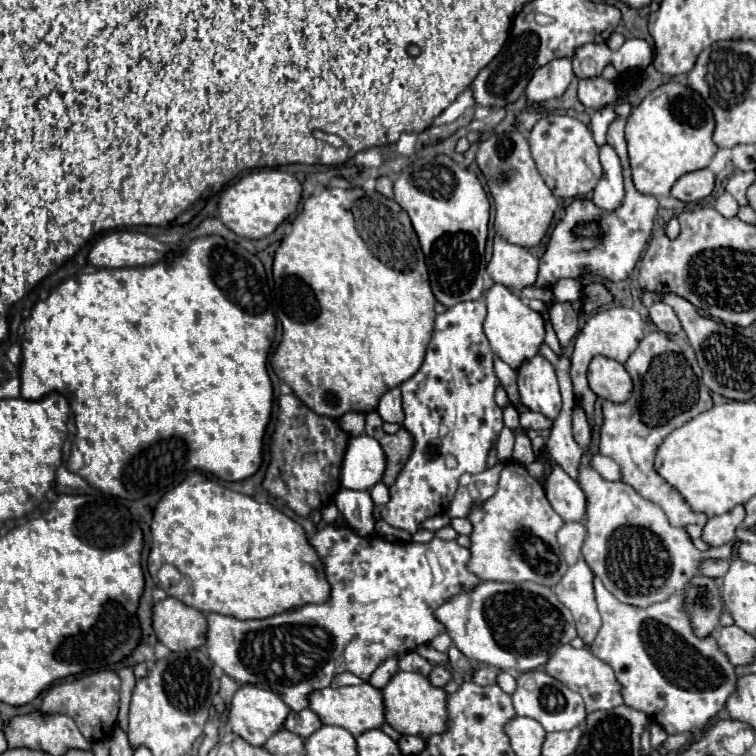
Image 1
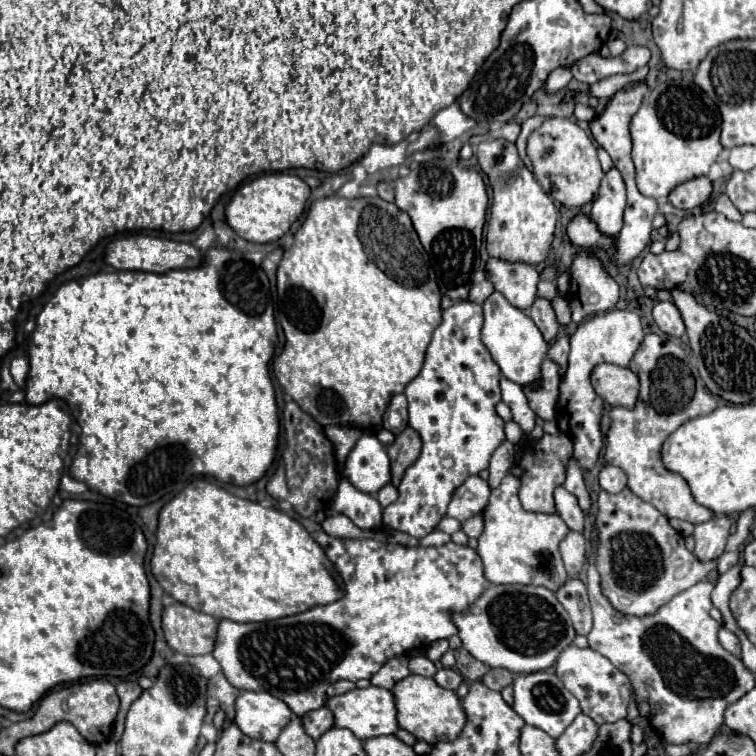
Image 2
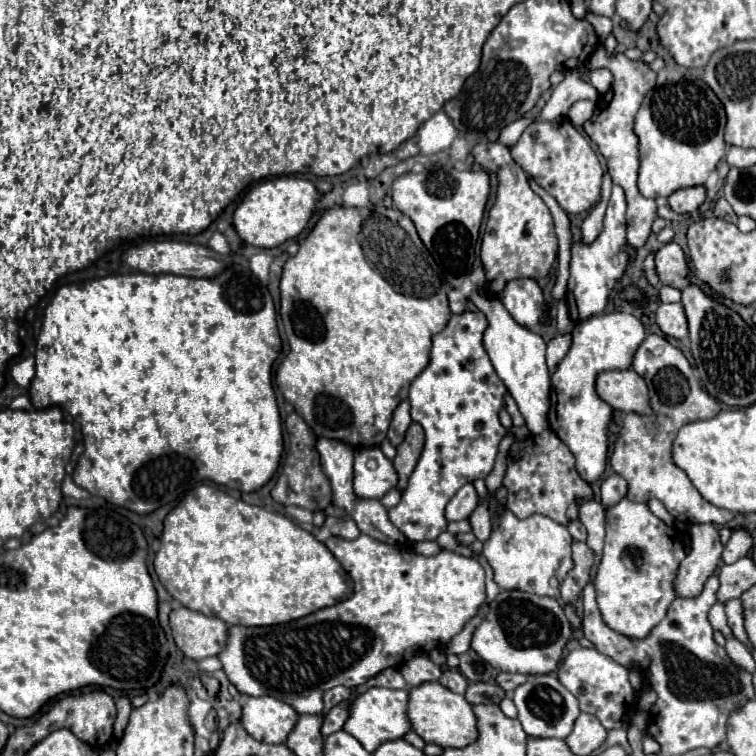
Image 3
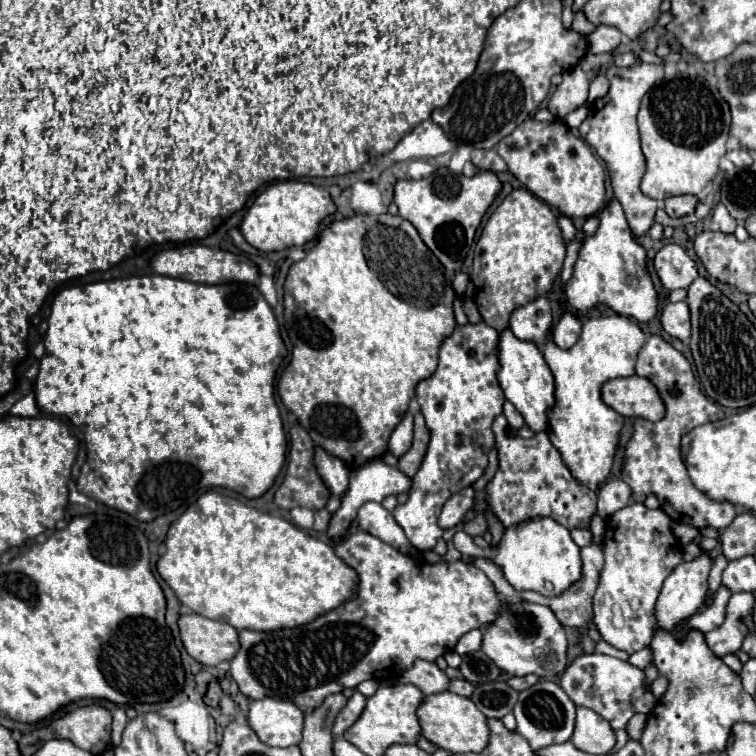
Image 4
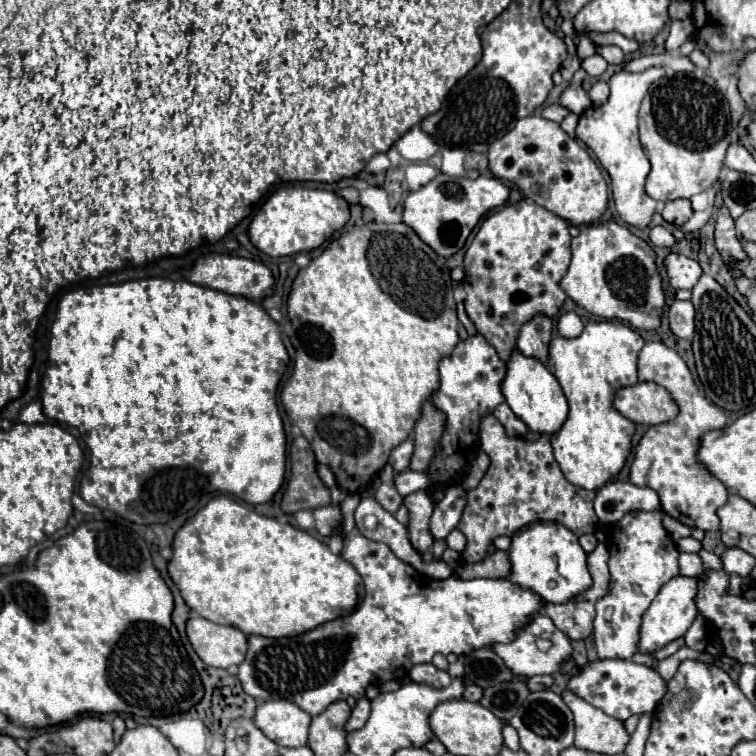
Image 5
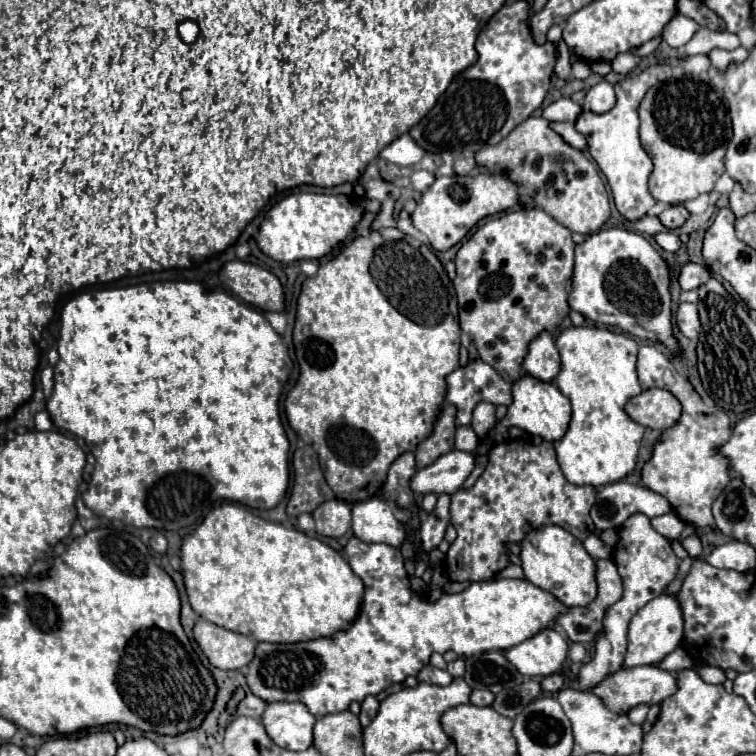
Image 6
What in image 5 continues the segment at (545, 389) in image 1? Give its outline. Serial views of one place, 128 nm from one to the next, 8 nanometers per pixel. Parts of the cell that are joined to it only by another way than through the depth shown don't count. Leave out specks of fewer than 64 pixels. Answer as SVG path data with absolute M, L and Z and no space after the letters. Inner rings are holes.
M566 312L558 320L558 334L564 338L576 338L584 330L584 324L576 312Z

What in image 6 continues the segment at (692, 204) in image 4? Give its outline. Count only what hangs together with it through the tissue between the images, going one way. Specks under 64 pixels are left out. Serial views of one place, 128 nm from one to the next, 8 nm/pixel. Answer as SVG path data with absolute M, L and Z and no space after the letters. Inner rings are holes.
M676 204L676 206L668 206L658 218L660 218L660 222L662 222L666 228L676 230L676 228L680 228L680 226L688 220L688 216L690 216L690 212L688 212L682 204Z

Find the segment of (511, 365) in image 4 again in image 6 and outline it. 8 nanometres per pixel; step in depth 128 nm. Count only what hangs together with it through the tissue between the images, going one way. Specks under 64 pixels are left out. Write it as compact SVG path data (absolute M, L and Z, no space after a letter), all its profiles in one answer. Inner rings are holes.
M522 374L514 384L512 384L512 404L508 406L508 414L502 422L498 422L496 426L496 434L502 436L506 434L506 430L510 426L518 426L530 434L542 436L544 440L560 440L564 436L564 432L568 430L568 422L570 422L570 400L552 384L552 382L544 382L538 380L530 374Z

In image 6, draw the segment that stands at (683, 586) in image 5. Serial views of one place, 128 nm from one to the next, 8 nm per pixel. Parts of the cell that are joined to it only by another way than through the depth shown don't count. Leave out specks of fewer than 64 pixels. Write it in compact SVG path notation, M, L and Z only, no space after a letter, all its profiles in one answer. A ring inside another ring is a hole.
M660 594L650 600L630 622L628 628L628 652L624 666L642 666L642 664L656 664L666 654L670 654L676 646L682 644L684 638L684 614L676 594Z

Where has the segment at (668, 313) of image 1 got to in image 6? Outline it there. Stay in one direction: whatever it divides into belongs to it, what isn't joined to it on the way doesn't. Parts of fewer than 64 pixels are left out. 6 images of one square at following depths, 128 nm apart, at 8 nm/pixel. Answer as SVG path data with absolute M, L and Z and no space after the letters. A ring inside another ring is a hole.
M682 302L676 310L676 324L680 328L680 332L690 338L690 340L698 340L698 332L700 332L700 320L698 320L698 310L695 304Z

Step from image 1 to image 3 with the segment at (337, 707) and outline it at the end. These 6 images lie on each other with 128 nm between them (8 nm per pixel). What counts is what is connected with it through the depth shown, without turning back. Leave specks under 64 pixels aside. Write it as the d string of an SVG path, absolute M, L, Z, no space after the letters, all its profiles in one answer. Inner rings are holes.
M370 688L362 694L356 694L354 702L348 704L348 720L344 730L350 732L368 752L374 752L382 742L402 738L410 730L410 722L406 716L408 692L406 690L392 690L392 688Z

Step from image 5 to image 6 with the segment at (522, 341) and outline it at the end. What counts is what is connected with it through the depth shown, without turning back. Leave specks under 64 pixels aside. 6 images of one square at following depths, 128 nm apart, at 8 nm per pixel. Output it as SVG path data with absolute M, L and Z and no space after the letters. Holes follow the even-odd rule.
M540 332L530 344L528 344L528 354L522 364L524 372L550 382L554 380L556 372L560 370L560 354L554 346L554 338L550 332Z

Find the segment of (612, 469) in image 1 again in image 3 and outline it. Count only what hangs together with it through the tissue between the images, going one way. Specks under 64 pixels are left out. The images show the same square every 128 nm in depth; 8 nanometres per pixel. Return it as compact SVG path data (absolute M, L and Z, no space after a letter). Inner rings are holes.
M610 474L608 478L604 478L602 482L602 504L616 504L618 500L622 500L626 496L626 480L620 474Z

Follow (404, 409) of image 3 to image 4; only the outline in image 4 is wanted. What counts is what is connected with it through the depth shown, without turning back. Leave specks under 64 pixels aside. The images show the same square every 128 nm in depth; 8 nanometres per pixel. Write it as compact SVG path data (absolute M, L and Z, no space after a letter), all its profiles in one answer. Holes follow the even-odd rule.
M410 410L402 416L398 426L394 428L390 442L388 442L388 450L396 458L400 458L408 450L408 444L412 444L412 412Z

